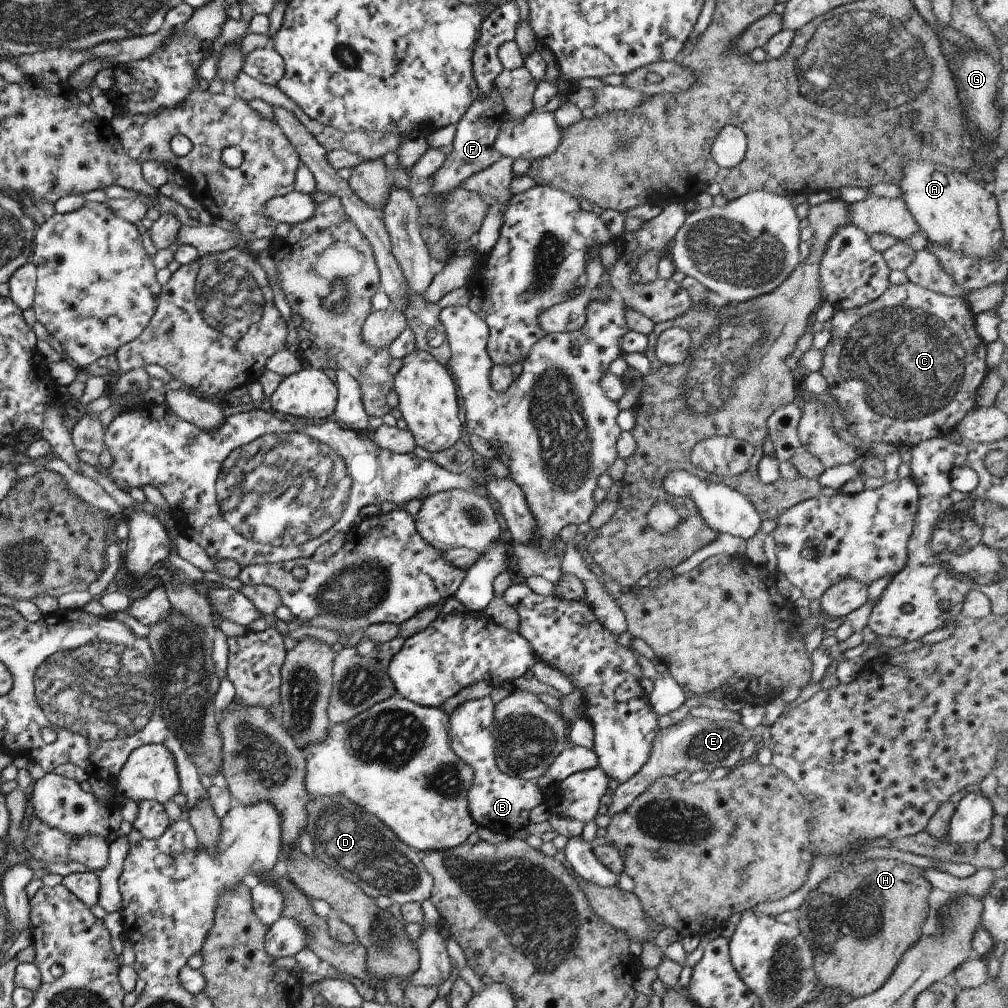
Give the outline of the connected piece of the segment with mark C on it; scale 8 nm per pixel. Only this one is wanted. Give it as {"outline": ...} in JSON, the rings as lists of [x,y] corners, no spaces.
{"outline":[[[908,281],[902,285],[890,284],[879,298],[865,303],[863,306],[835,310],[829,319],[831,324],[830,339],[822,348],[823,356],[818,371],[827,384],[825,393],[829,394],[839,406],[839,414],[842,415],[847,424],[846,430],[853,436],[857,436],[861,442],[865,442],[865,444],[886,442],[905,445],[910,448],[924,440],[951,432],[968,413],[968,410],[973,408],[975,391],[988,369],[986,366],[986,345],[975,332],[974,315],[970,312],[966,298],[946,297],[941,293],[925,290]]]}

